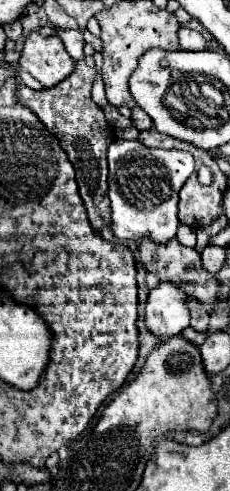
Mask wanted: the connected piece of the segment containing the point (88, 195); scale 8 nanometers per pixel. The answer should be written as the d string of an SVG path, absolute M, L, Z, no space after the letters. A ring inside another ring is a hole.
M77 61L73 73L45 91L33 91L25 85L19 87L19 103L27 105L51 133L59 139L61 147L69 155L69 161L75 165L77 171L77 185L81 199L87 207L87 215L91 227L99 233L105 225L111 223L111 207L107 201L107 165L105 165L105 151L114 140L113 127L107 123L103 111L91 99L91 85L95 81L97 69L87 67L85 61Z

